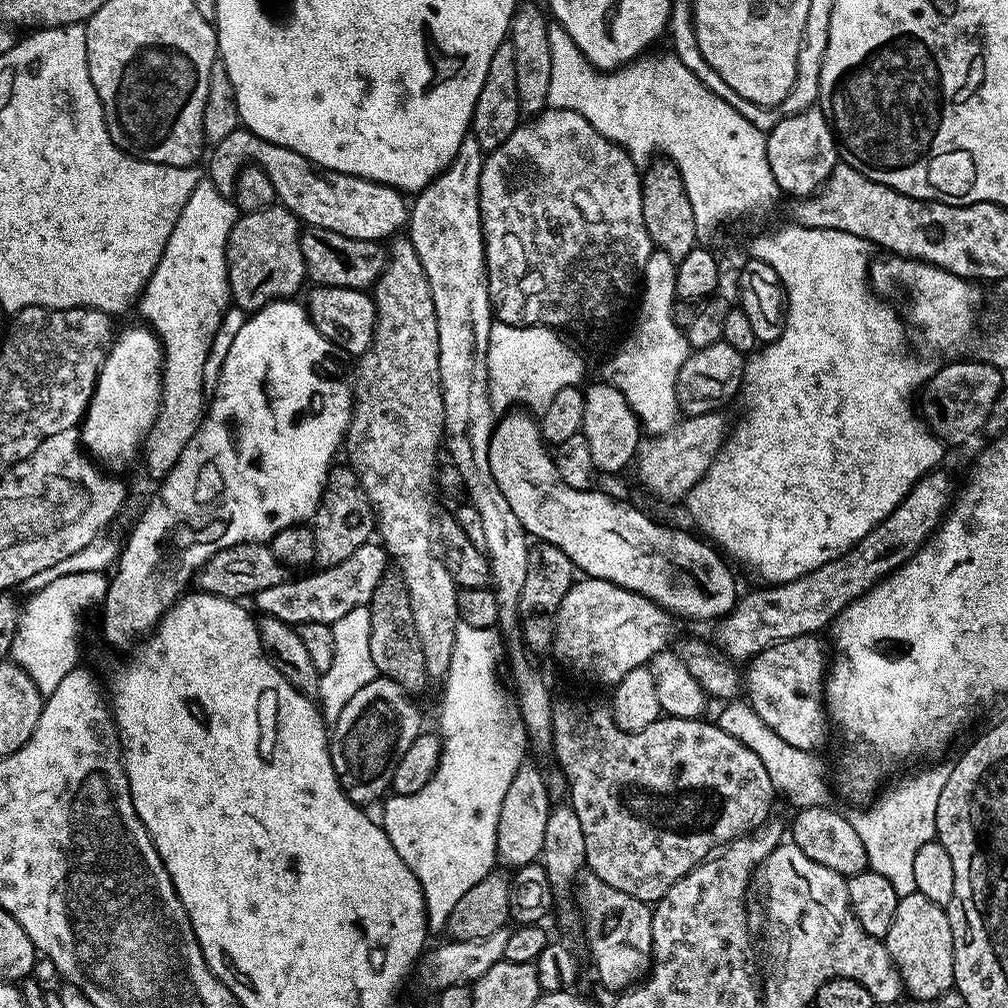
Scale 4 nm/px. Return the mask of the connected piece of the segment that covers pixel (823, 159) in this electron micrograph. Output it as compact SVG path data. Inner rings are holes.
M819 106L782 118L782 122L778 122L778 126L774 126L772 131L767 133L767 138L770 170L781 193L789 192L789 197L799 198L816 191L838 162L832 127Z

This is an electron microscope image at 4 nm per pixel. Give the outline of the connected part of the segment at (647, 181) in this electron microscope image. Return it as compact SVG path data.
M656 158L643 169L642 183L642 218L646 222L646 230L650 234L653 245L659 251L670 254L670 258L679 261L697 247L698 229L694 218L694 206L690 206L690 198L686 194L686 186L682 182L682 174L676 165L667 158Z

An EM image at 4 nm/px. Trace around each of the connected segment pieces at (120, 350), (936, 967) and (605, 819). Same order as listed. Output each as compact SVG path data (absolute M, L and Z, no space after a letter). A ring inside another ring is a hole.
M148 326L141 327L115 333L82 421L82 429L95 448L110 460L134 459L140 447L149 443L148 435L161 419L164 351L155 332Z
M914 891L908 896L901 896L894 910L894 922L883 936L886 950L898 974L903 991L914 1000L933 1000L953 987L954 978L954 938L950 934L950 922L945 905L930 902L921 892Z
M560 698L552 701L552 747L550 749L551 755L556 755L556 760L560 763L560 768L564 771L564 776L568 779L568 792L572 795L570 805L574 814L578 816L579 822L582 826L582 835L585 838L585 858L587 860L587 871L594 873L596 877L602 882L606 882L606 886L614 886L614 890L622 890L622 894L630 894L634 898L643 900L645 902L655 902L664 897L664 892L674 882L678 882L678 878L682 878L691 868L696 864L701 864L715 848L719 848L721 844L730 842L736 836L743 836L746 832L751 832L752 829L757 828L765 820L773 815L772 812L772 796L774 797L774 789L770 782L770 774L766 774L766 766L762 766L762 762L758 759L758 754L754 754L754 750L750 750L746 746L742 746L742 742L738 742L738 738L730 738L730 734L726 734L726 730L720 728L719 723L712 722L707 724L707 719L701 718L698 720L691 720L690 718L678 718L677 716L669 716L667 714L661 715L660 719L655 720L650 726L646 726L637 732L624 732L620 729L618 724L612 720L612 714L607 703L595 704L592 700L560 700Z

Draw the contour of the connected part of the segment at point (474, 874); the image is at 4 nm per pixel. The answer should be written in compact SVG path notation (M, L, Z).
M464 628L462 632L463 639L457 638L454 642L454 650L448 663L448 671L442 677L444 693L440 696L440 728L438 727L440 761L436 767L436 772L430 778L430 782L426 782L426 786L422 786L422 790L418 790L414 794L406 794L405 796L389 795L387 797L387 800L389 799L388 805L384 808L384 820L382 819L384 833L388 835L394 850L398 852L398 858L402 858L402 862L406 864L414 878L420 883L420 889L424 895L424 912L428 916L428 927L432 930L436 930L436 928L440 928L440 930L447 929L450 910L454 910L454 906L458 906L458 898L462 898L462 894L466 894L466 890L470 890L470 886L474 886L474 882L480 882L482 878L488 876L489 872L493 871L494 865L497 863L496 831L498 830L498 814L502 810L502 798L506 798L506 790L510 786L510 782L514 780L514 774L518 772L521 764L525 763L526 760L526 756L524 756L524 748L526 749L525 733L518 727L513 713L512 716L508 713L510 700L509 697L508 700L504 697L504 692L500 689L500 680L496 677L496 671L500 668L500 656L502 660L502 648L501 652L499 648L501 637L492 635L496 634L485 635L488 637L484 640L484 648L475 648L468 640L478 636L477 629Z

